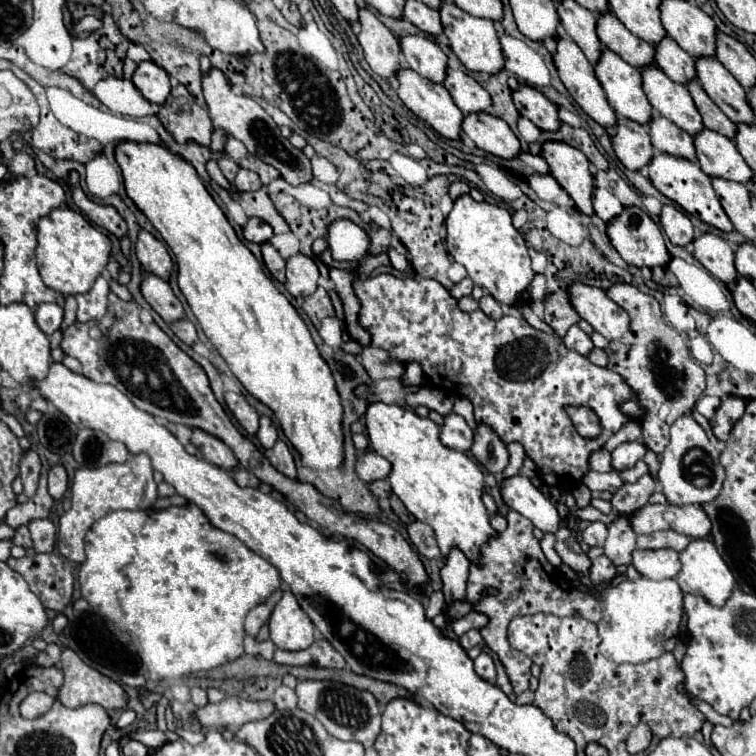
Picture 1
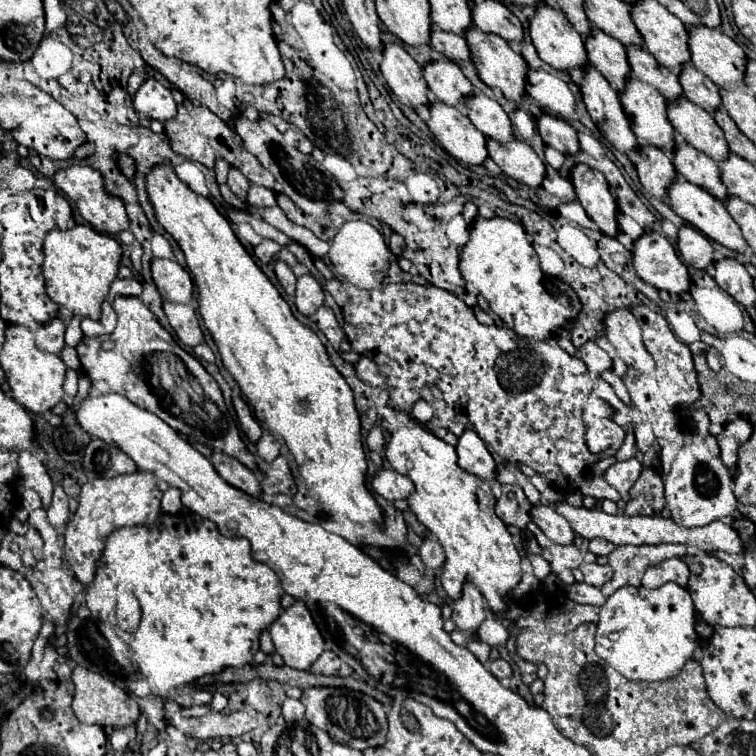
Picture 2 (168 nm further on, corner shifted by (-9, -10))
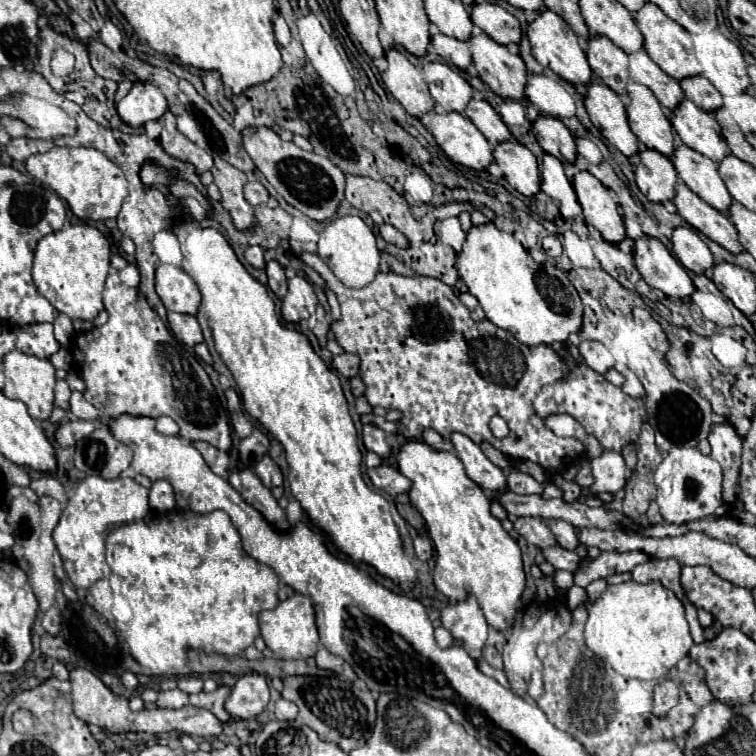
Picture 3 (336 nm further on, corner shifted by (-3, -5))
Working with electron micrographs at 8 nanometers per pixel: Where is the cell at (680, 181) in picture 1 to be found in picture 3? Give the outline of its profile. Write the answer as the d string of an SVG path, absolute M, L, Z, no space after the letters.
M680 179L676 183L676 195L672 199L678 215L686 219L696 231L704 233L708 239L716 241L730 253L740 253L742 245L738 241L738 231L734 223L712 205L702 201L694 191L690 191Z

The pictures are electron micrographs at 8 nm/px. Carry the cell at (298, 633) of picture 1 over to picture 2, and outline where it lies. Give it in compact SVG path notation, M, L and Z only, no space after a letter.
M296 600L278 616L278 620L274 620L270 636L284 662L298 670L308 670L324 652L322 634L302 600Z

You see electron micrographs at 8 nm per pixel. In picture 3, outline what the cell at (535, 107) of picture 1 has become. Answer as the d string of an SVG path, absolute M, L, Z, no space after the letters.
M538 115L538 119L534 121L534 135L546 153L552 153L562 163L574 163L576 143L572 133L560 119Z

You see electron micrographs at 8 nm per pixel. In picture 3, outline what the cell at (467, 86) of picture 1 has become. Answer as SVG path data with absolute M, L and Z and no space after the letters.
M478 97L470 99L464 115L484 133L484 137L492 145L498 145L512 137L510 129L504 125L500 115L494 111L494 107L486 99L478 99Z

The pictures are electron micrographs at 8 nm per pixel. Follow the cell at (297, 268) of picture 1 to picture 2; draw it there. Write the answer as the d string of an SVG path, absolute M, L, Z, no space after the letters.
M302 274L298 278L294 304L304 316L312 316L324 304L324 288L312 274Z

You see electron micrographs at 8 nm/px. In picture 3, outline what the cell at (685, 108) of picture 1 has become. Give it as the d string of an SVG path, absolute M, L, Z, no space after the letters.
M684 99L672 109L670 123L682 143L710 157L712 161L720 161L728 153L728 143L722 137L712 111L704 111L692 101Z

